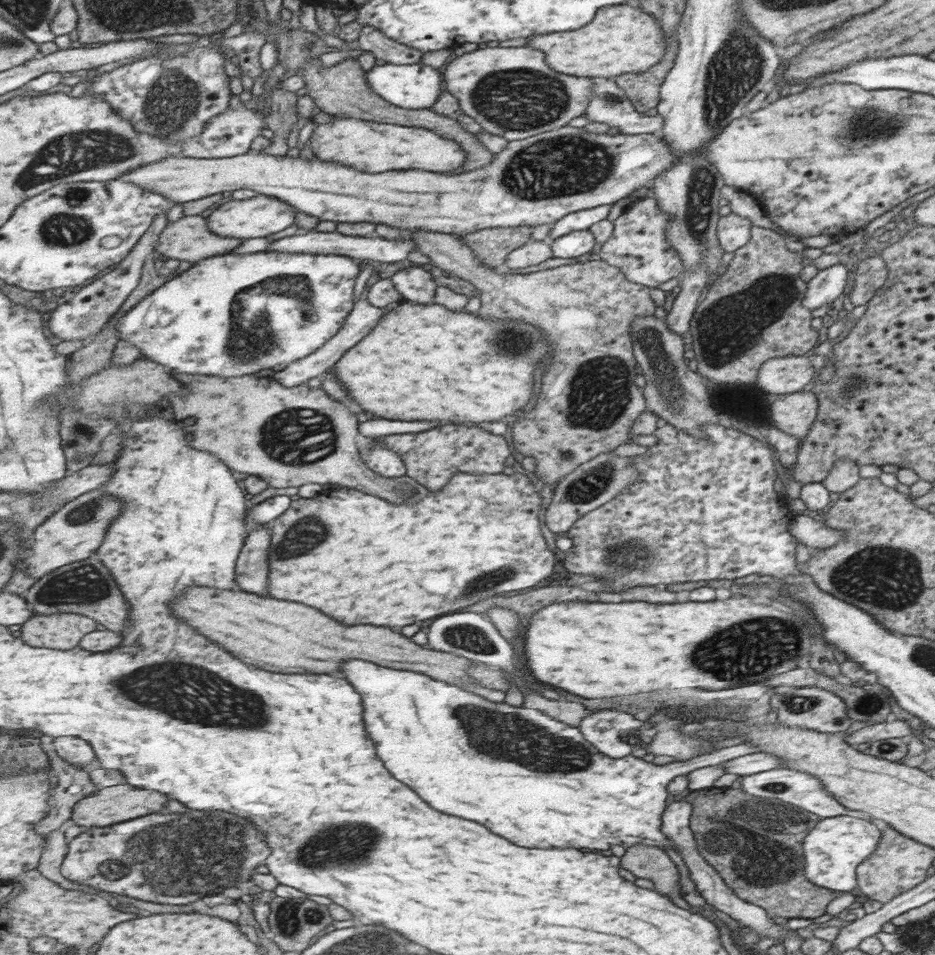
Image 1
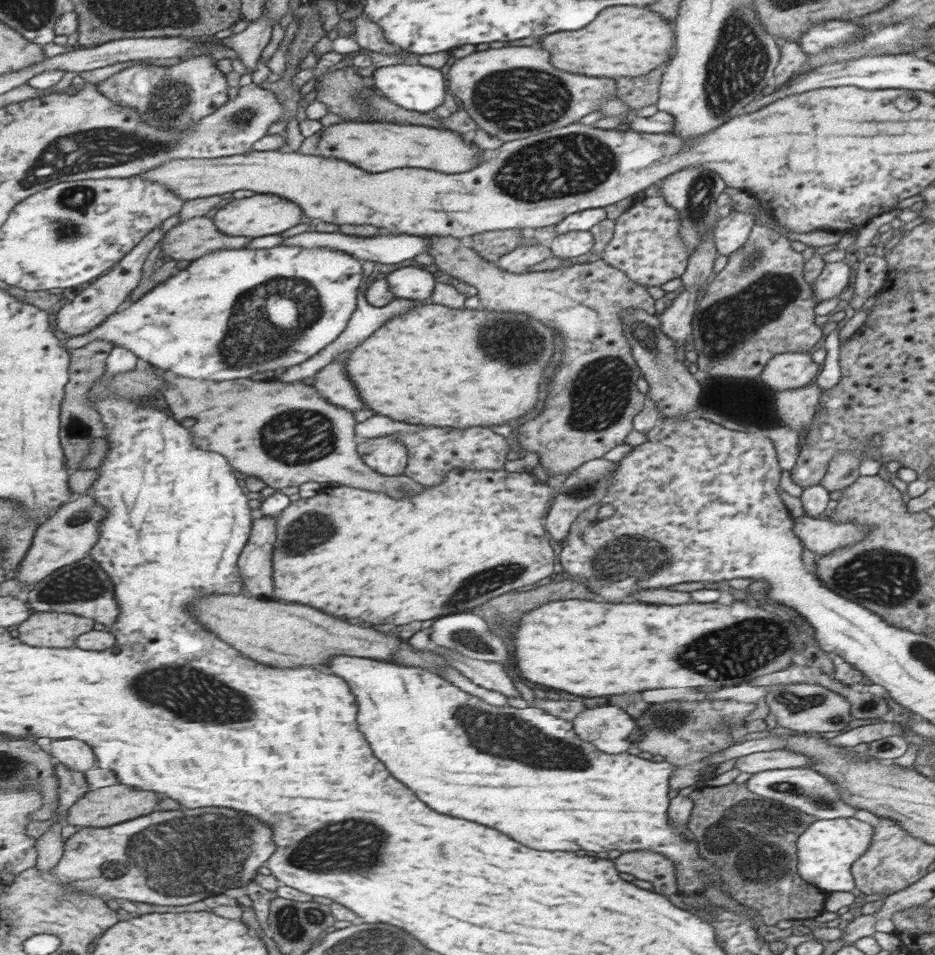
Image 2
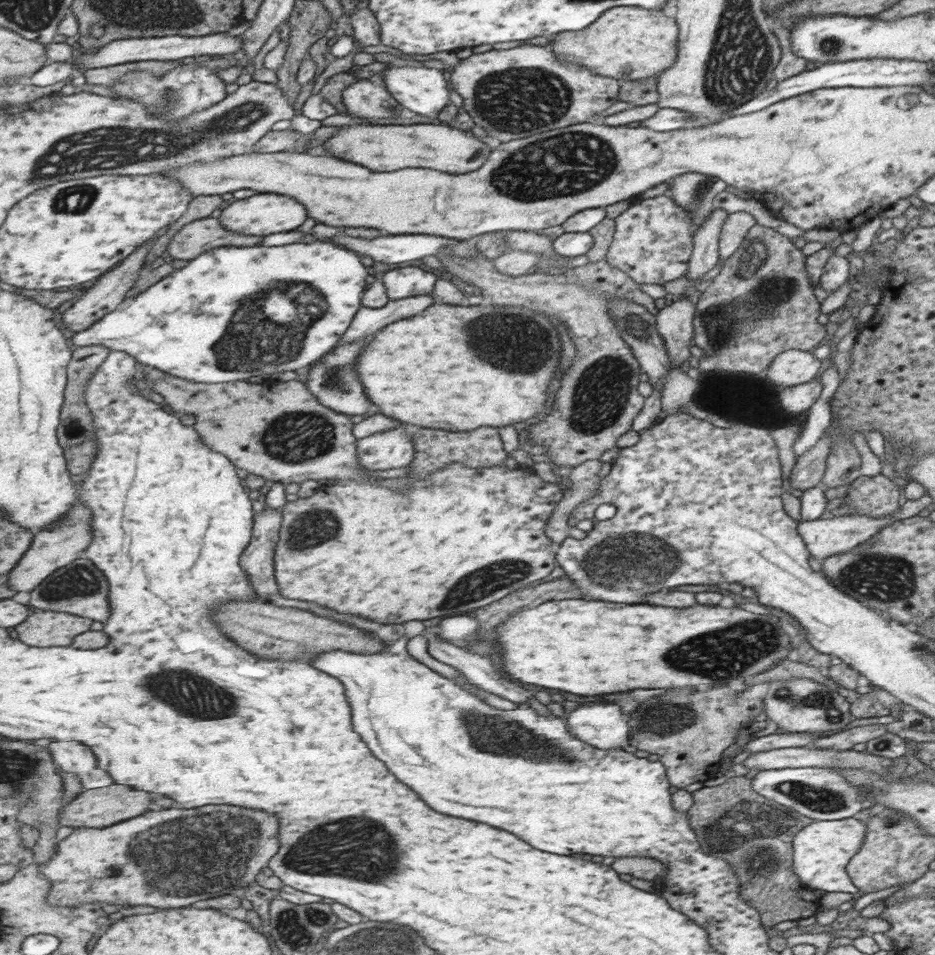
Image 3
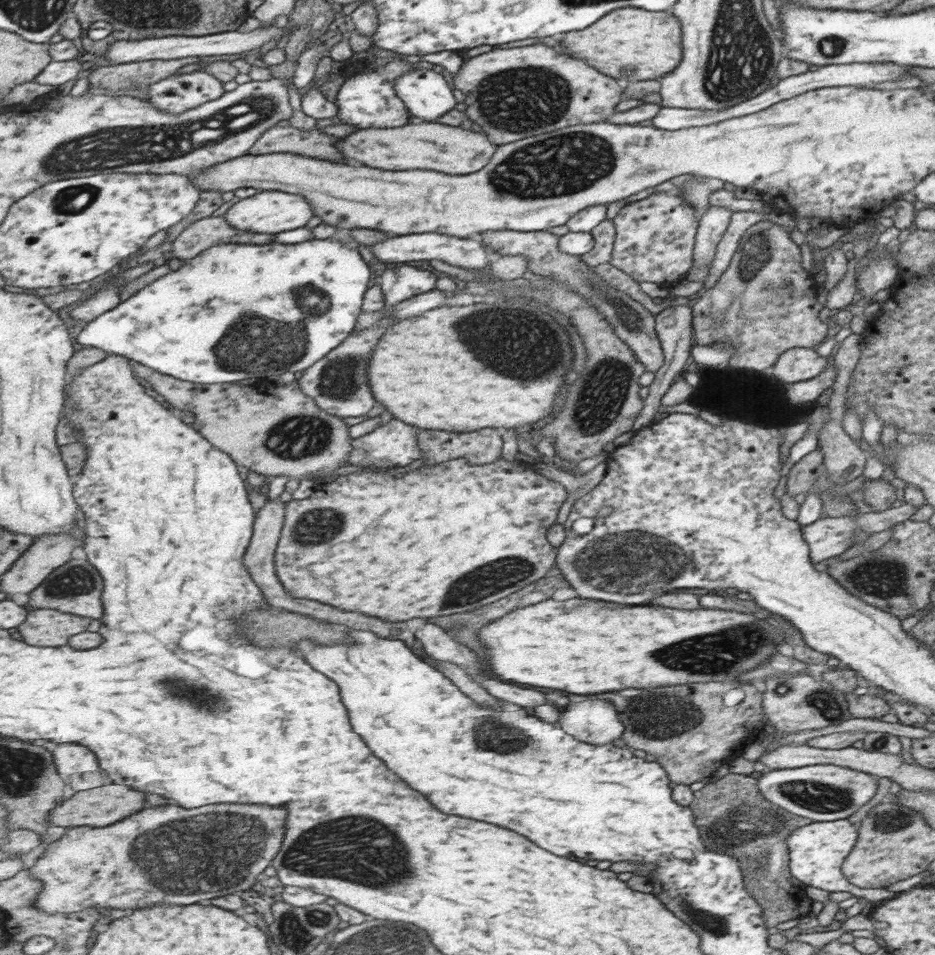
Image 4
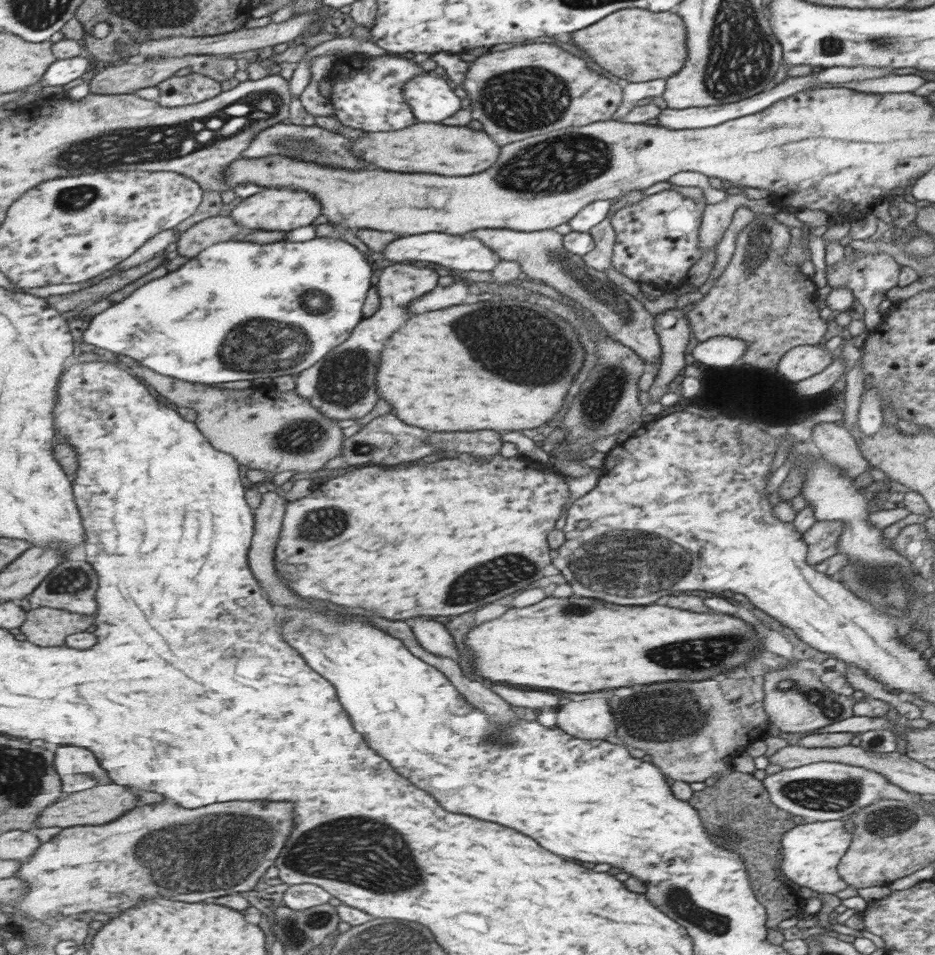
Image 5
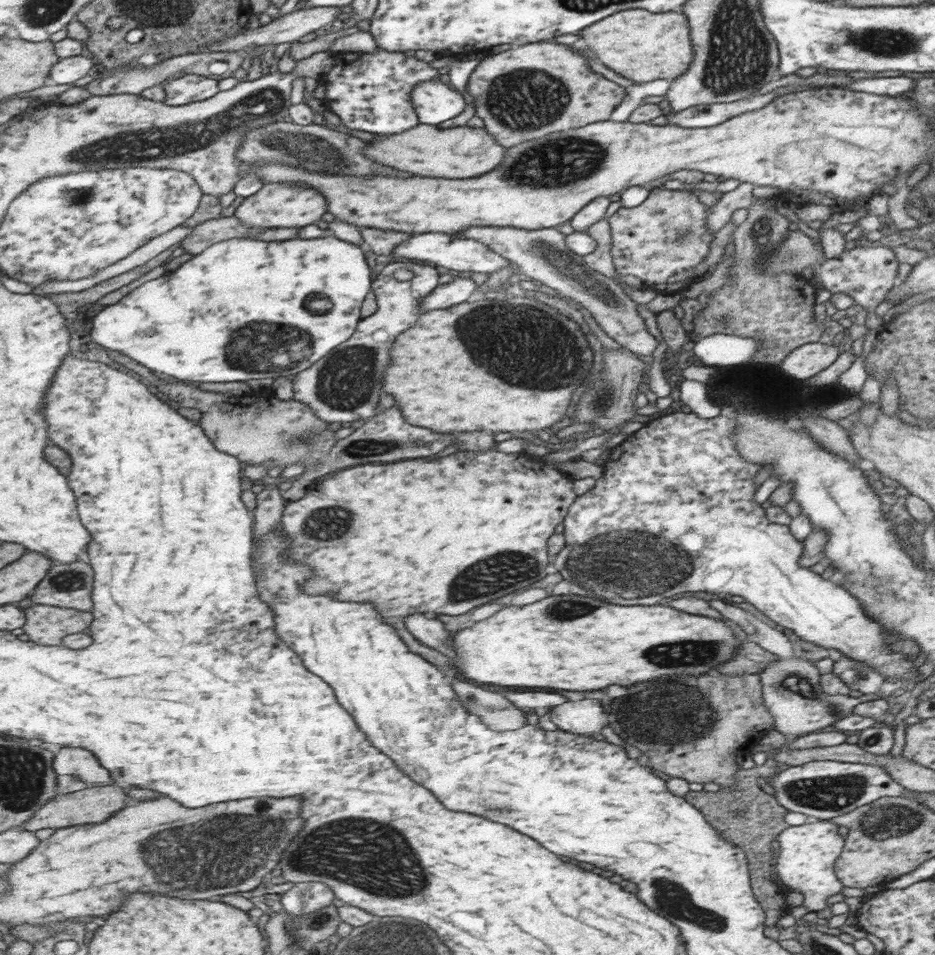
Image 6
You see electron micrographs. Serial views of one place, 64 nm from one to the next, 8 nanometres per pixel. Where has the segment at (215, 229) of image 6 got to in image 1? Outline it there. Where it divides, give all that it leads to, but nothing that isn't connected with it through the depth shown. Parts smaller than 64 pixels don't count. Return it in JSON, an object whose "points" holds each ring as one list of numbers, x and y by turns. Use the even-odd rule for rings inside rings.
{"points":[[183,216,169,223,161,232,156,252,161,253,163,259,186,260,196,264,205,258,229,253,243,241,241,238,219,236,203,216]]}

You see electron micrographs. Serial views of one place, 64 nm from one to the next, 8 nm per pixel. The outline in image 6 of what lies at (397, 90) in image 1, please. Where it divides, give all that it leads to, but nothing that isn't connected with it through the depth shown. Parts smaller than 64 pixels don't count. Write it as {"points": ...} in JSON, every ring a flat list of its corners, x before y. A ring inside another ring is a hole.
{"points":[[425,81,411,92,419,124,436,125,457,116,462,110,463,98,449,90,441,81]]}

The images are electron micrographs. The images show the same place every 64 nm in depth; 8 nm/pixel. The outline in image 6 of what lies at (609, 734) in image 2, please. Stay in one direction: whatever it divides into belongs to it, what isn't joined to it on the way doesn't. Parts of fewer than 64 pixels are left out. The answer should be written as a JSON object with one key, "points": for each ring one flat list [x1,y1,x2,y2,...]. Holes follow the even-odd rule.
{"points":[[577,700,577,702,565,702,549,710,551,722,559,730,573,734,601,733,601,729,607,725,606,714,603,714,603,706,599,700]]}

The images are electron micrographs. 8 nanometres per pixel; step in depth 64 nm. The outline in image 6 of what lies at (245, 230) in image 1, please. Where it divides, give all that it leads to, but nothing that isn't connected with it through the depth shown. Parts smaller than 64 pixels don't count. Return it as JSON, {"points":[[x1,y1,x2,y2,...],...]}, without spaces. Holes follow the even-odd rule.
{"points":[[273,182,265,184,257,195,246,198,234,214,241,222,259,228,303,228,317,224,327,212,327,200,321,192,304,182]]}

